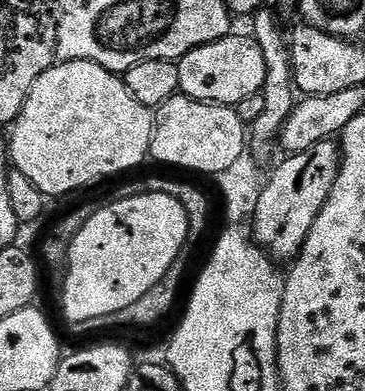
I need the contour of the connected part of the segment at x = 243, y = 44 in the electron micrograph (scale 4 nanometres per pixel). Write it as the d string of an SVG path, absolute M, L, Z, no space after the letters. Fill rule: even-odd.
M230 32L223 40L203 44L177 62L179 68L180 93L200 102L213 102L216 106L236 107L239 100L261 93L267 64L263 62L263 51L248 33Z

